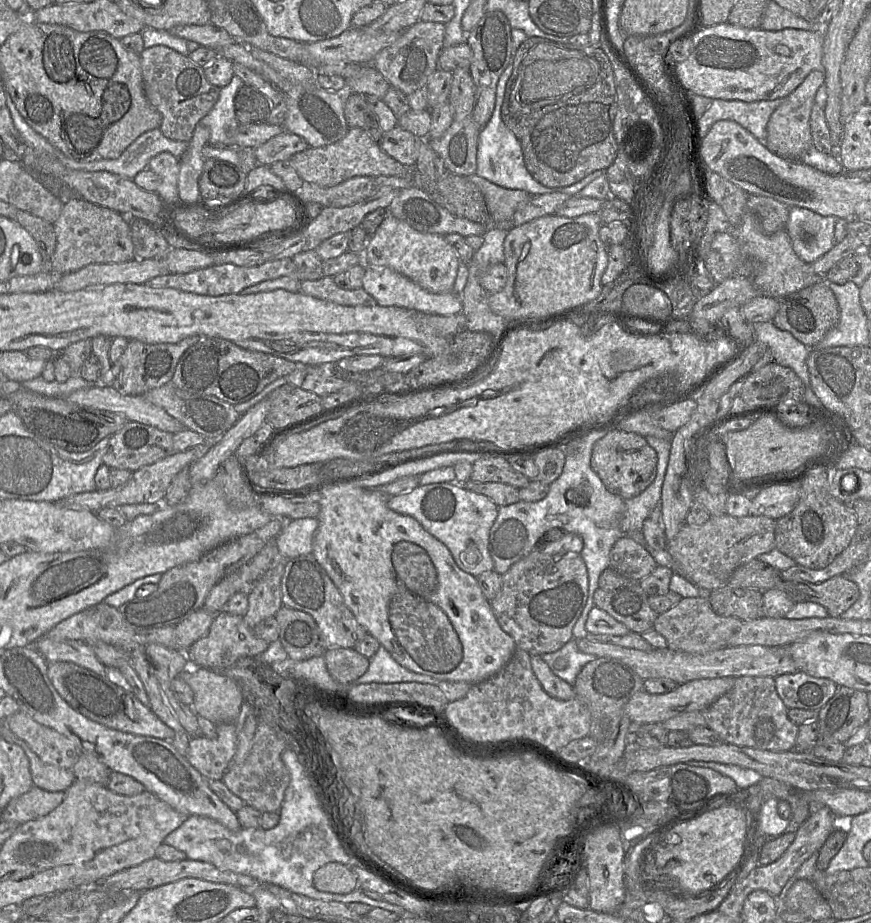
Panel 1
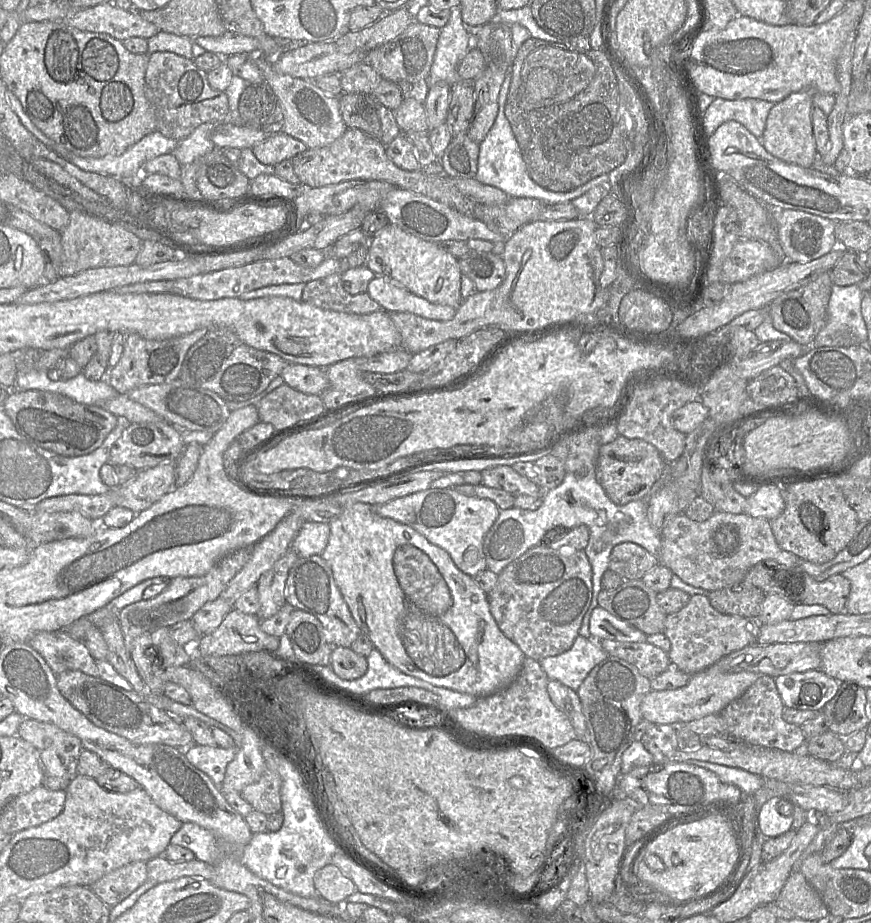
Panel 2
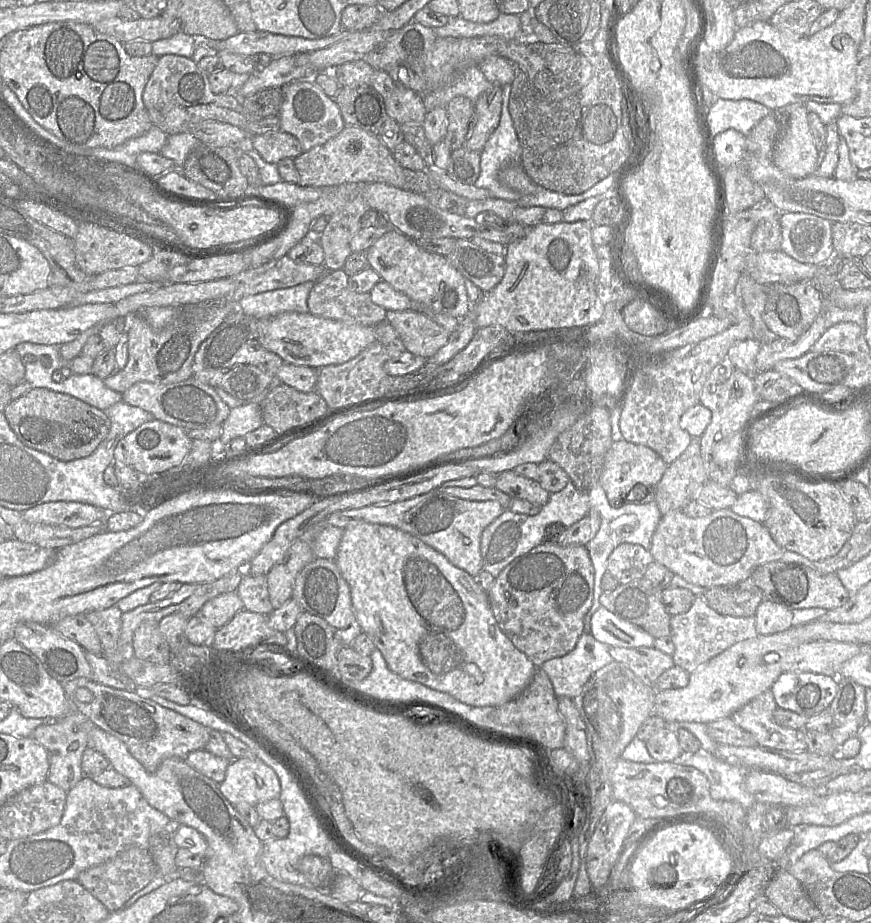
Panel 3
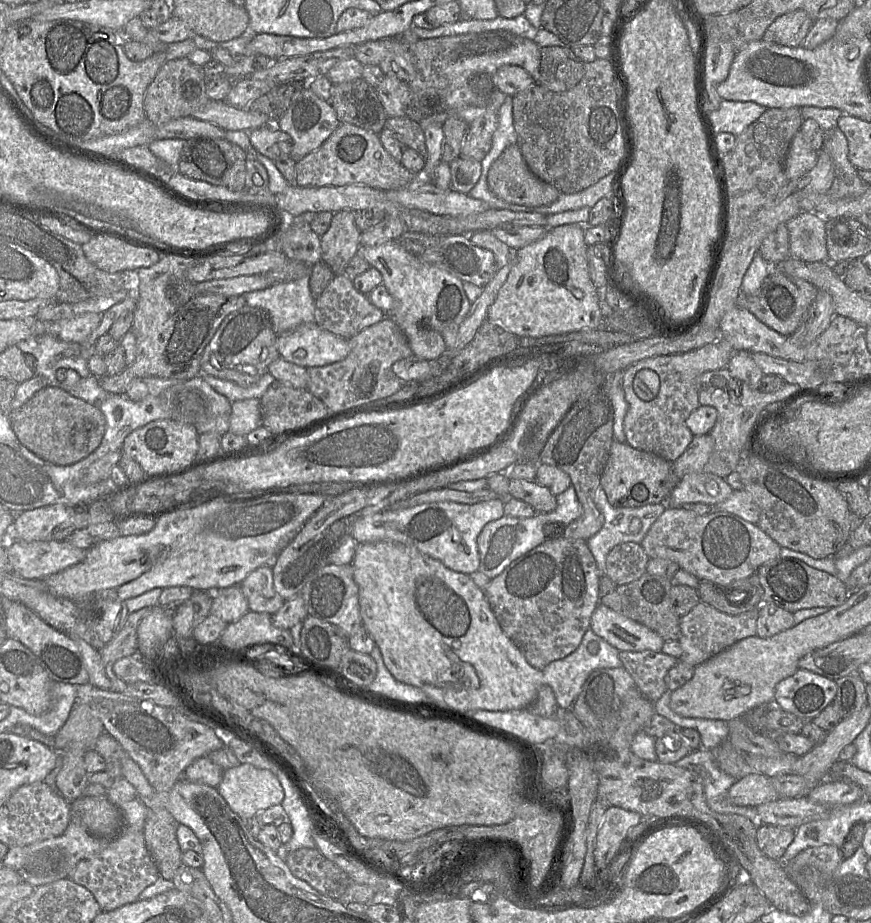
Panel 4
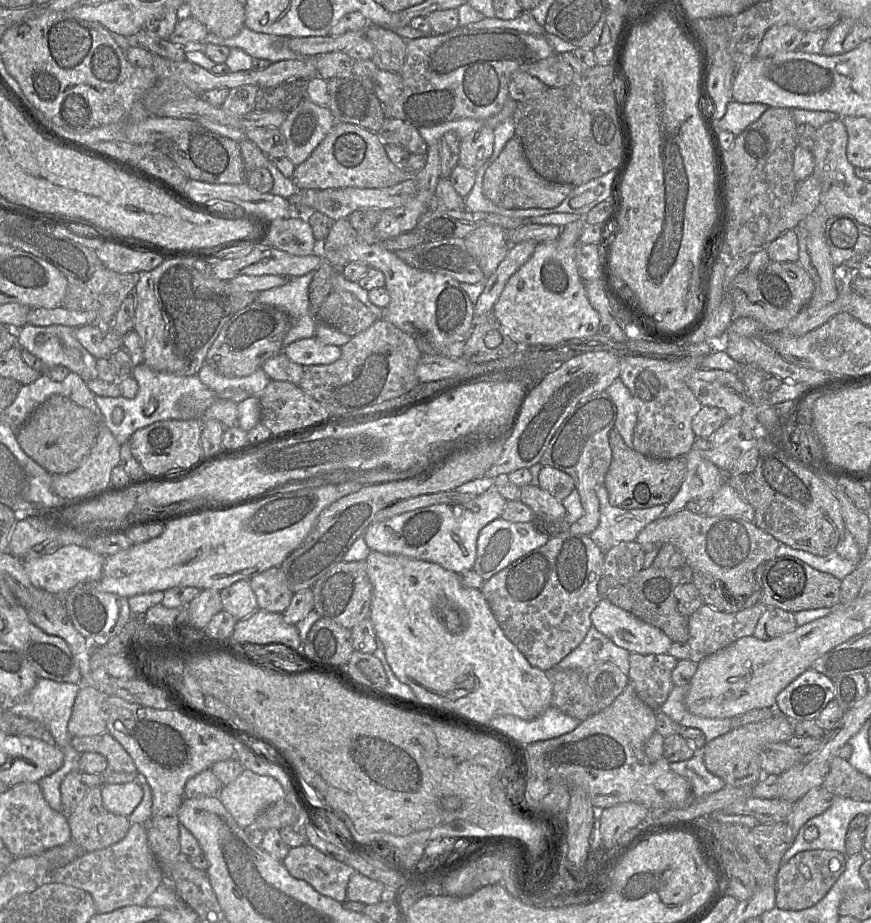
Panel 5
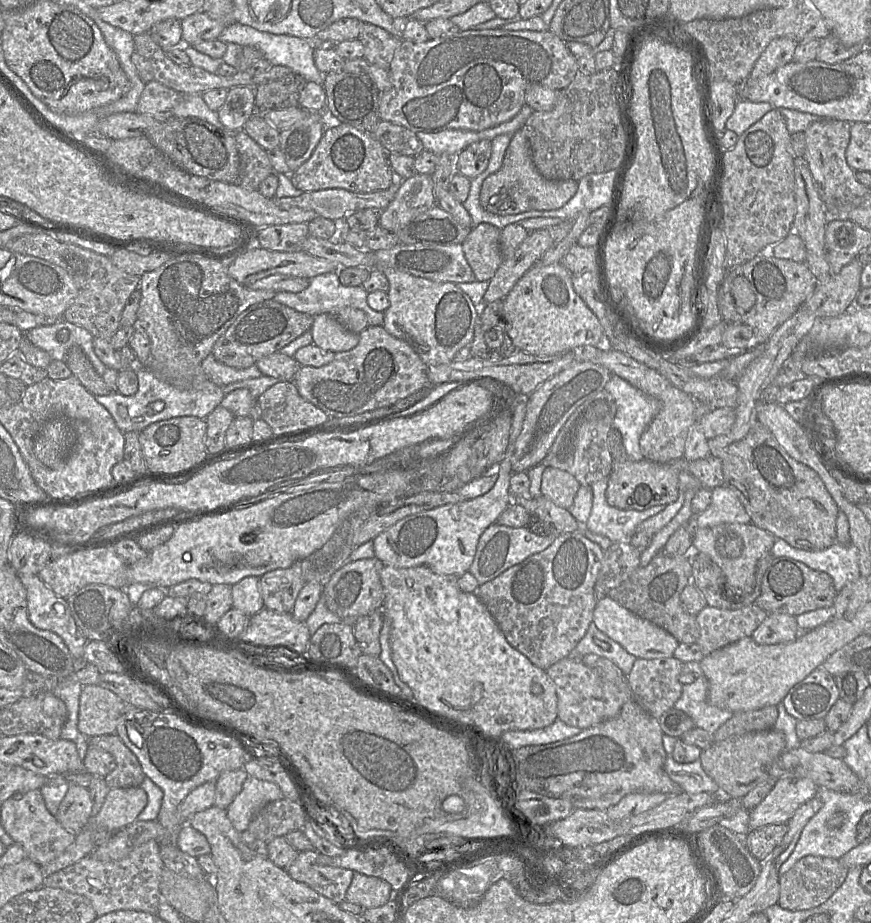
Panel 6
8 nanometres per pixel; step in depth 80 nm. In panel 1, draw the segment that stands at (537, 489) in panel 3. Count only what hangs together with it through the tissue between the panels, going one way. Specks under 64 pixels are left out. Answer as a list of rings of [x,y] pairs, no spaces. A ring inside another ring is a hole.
[[[483,456],[472,464],[470,480],[479,483],[503,483],[518,489],[525,487],[530,479],[516,471],[507,457]]]

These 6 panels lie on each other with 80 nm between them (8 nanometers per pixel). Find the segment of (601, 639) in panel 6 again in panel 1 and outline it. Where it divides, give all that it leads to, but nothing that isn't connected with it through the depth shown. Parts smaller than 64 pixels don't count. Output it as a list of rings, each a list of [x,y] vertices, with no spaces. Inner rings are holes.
[[[574,638],[559,650],[542,655],[552,672],[572,686],[583,666],[596,658],[595,655],[581,652]]]

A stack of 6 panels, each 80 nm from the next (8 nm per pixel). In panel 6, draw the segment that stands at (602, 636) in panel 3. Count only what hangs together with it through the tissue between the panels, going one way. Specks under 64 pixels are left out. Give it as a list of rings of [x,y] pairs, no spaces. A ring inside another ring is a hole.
[[[605,596],[597,602],[593,613],[593,622],[600,631],[618,642],[625,650],[637,658],[659,659],[672,657],[679,645],[678,640],[669,632],[634,614],[609,596]]]

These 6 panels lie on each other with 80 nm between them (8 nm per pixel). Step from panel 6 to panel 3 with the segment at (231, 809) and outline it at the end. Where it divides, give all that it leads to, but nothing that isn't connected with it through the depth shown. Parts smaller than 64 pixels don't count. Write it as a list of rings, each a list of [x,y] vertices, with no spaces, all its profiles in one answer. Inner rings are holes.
[[[258,758],[231,760],[225,772],[225,778],[218,788],[233,807],[239,803],[247,803],[255,807],[260,802],[279,798],[281,791],[276,773]]]

